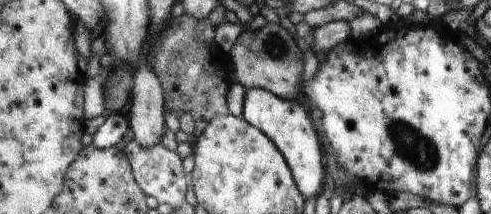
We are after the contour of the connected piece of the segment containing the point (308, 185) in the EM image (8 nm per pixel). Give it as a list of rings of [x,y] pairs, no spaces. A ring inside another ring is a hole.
[[[251,87],[246,89],[242,117],[261,129],[276,143],[288,166],[293,166],[293,174],[297,174],[297,182],[301,182],[301,194],[305,198],[317,198],[317,194],[323,190],[323,172],[325,172],[321,146],[309,116],[297,101],[285,100],[271,94],[268,90]]]

